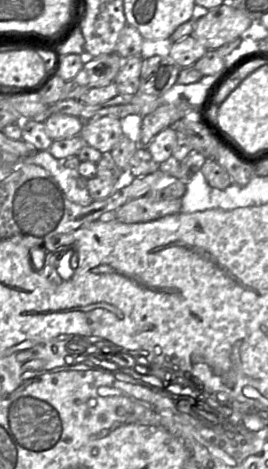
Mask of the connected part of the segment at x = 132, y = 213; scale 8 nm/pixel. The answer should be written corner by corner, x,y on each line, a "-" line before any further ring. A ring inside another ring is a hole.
149,197
131,200
115,211
115,218
123,223
140,223
160,219
181,212
181,198
154,201

